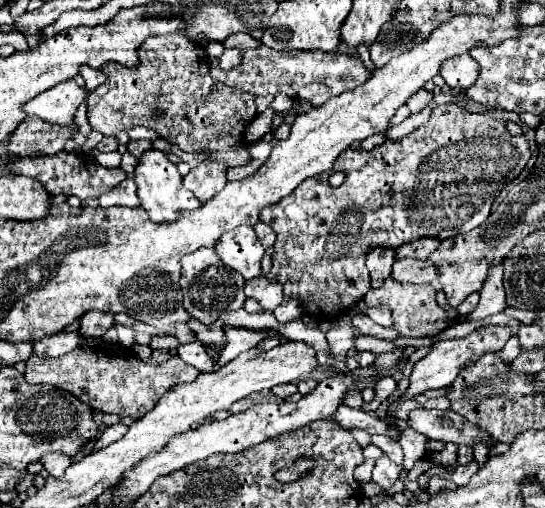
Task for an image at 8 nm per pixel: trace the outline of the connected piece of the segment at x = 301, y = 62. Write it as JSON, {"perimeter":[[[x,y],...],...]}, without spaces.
{"perimeter":[[[260,44],[258,48],[246,48],[242,64],[234,70],[224,71],[220,67],[210,69],[210,75],[214,80],[218,78],[226,86],[234,86],[238,90],[250,92],[254,96],[266,96],[266,94],[278,94],[284,92],[290,98],[308,100],[312,106],[322,106],[326,100],[354,90],[356,86],[362,86],[372,72],[368,72],[358,58],[350,58],[346,54],[338,52],[322,52],[322,50],[290,50],[280,52],[274,48],[268,48]]]}

